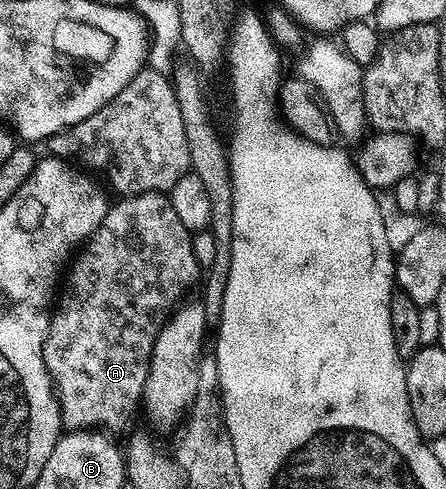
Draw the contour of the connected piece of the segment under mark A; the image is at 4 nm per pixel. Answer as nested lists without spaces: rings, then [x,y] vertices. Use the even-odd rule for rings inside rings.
[[[146,192],[145,194],[130,194],[113,201],[106,212],[106,220],[98,224],[98,228],[88,237],[82,249],[71,259],[66,273],[62,278],[62,285],[58,290],[58,301],[48,319],[48,331],[44,341],[44,363],[52,377],[52,388],[56,392],[56,400],[60,403],[60,421],[69,431],[91,430],[99,428],[104,432],[110,430],[127,431],[132,417],[138,414],[142,406],[144,389],[146,388],[146,376],[150,368],[150,356],[154,352],[154,340],[158,340],[158,334],[162,332],[164,325],[168,323],[174,311],[185,301],[184,293],[192,285],[199,283],[202,271],[198,260],[194,260],[194,248],[192,247],[192,234],[178,220],[174,212],[174,204],[167,193]]]

